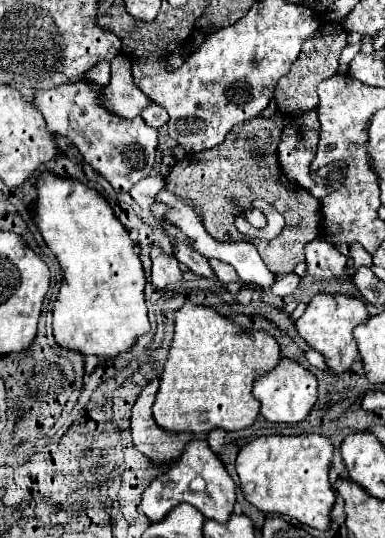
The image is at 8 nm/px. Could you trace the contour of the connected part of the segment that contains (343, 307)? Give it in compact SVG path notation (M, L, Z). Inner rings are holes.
M317 295L313 301L307 305L305 313L301 319L297 319L295 329L299 337L307 341L309 347L319 351L325 357L325 363L333 375L343 375L351 363L357 359L357 343L353 337L353 329L357 325L363 325L369 319L367 309L363 301L349 297L349 295Z

